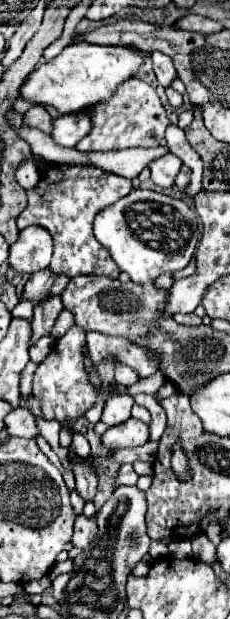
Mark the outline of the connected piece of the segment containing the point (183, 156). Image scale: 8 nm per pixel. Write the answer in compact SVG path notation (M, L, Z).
M169 125L165 131L165 141L171 153L175 153L185 165L189 165L189 169L193 171L191 175L191 185L187 187L189 197L195 197L195 193L201 191L201 173L203 173L203 163L201 157L193 151L193 147L187 143L185 139L185 131L177 125Z

